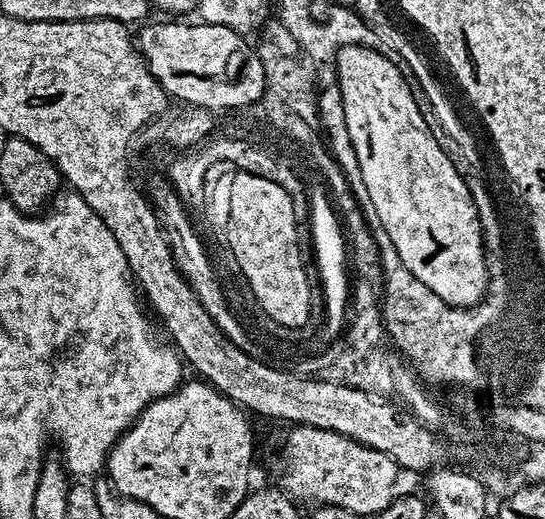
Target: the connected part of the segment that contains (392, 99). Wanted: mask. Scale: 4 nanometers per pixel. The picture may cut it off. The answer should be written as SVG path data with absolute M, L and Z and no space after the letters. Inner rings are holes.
M346 44L336 52L334 62L334 83L341 91L346 128L357 153L358 169L362 169L362 181L366 181L370 201L374 201L374 209L378 209L378 217L382 220L382 229L390 233L390 241L394 241L394 249L398 249L402 265L406 265L406 269L410 269L410 273L414 273L426 289L442 297L448 306L475 307L488 287L478 213L466 180L431 135L412 96L405 72L399 71L397 61L388 59L383 50L372 45Z

